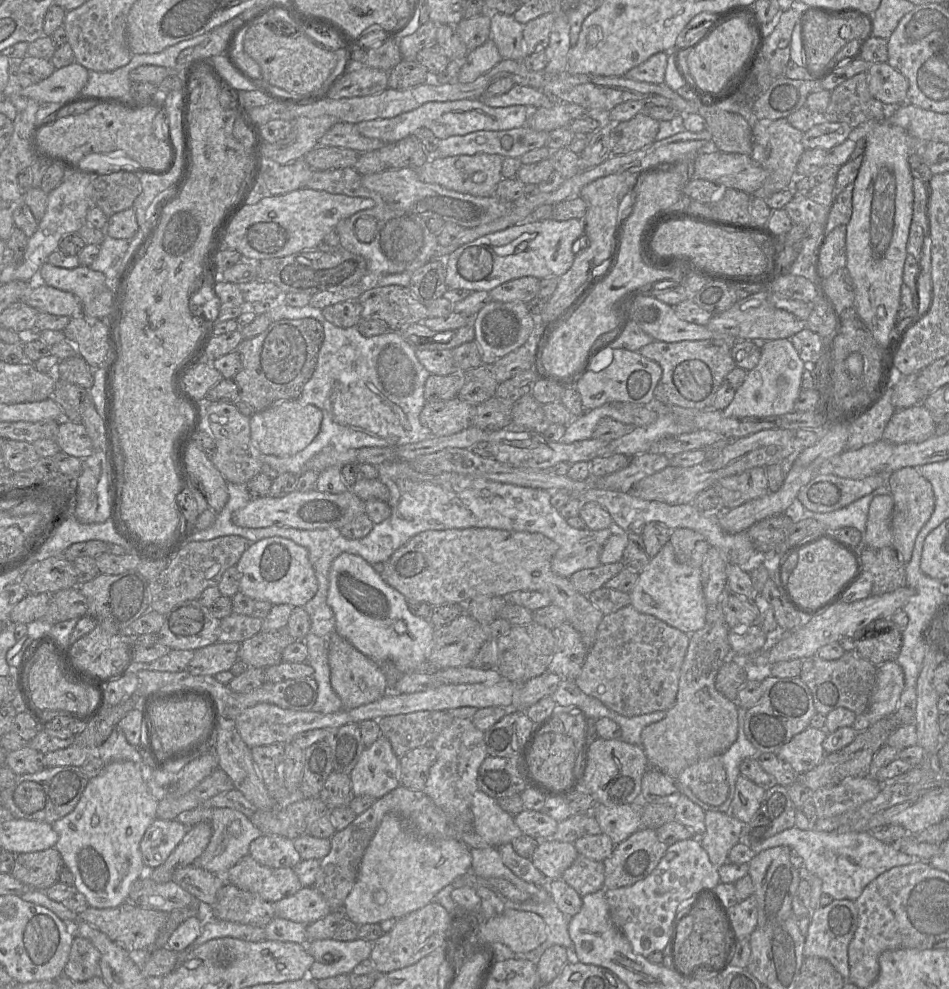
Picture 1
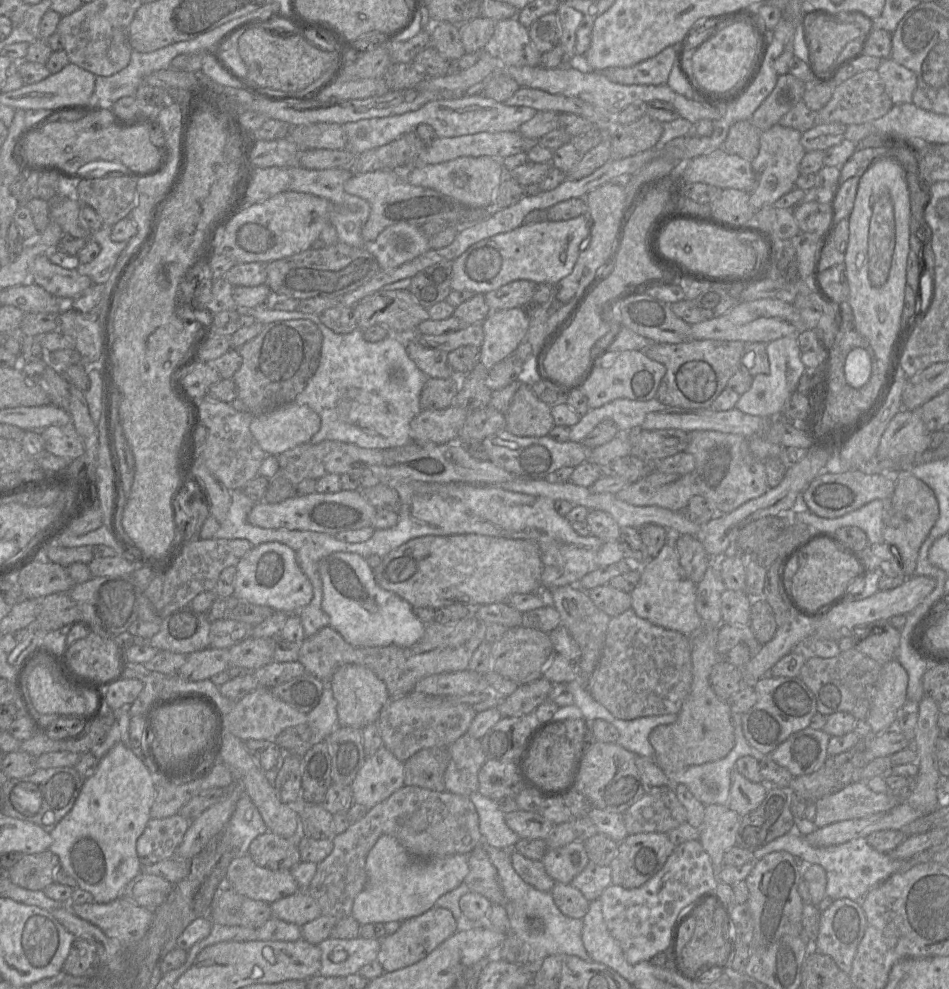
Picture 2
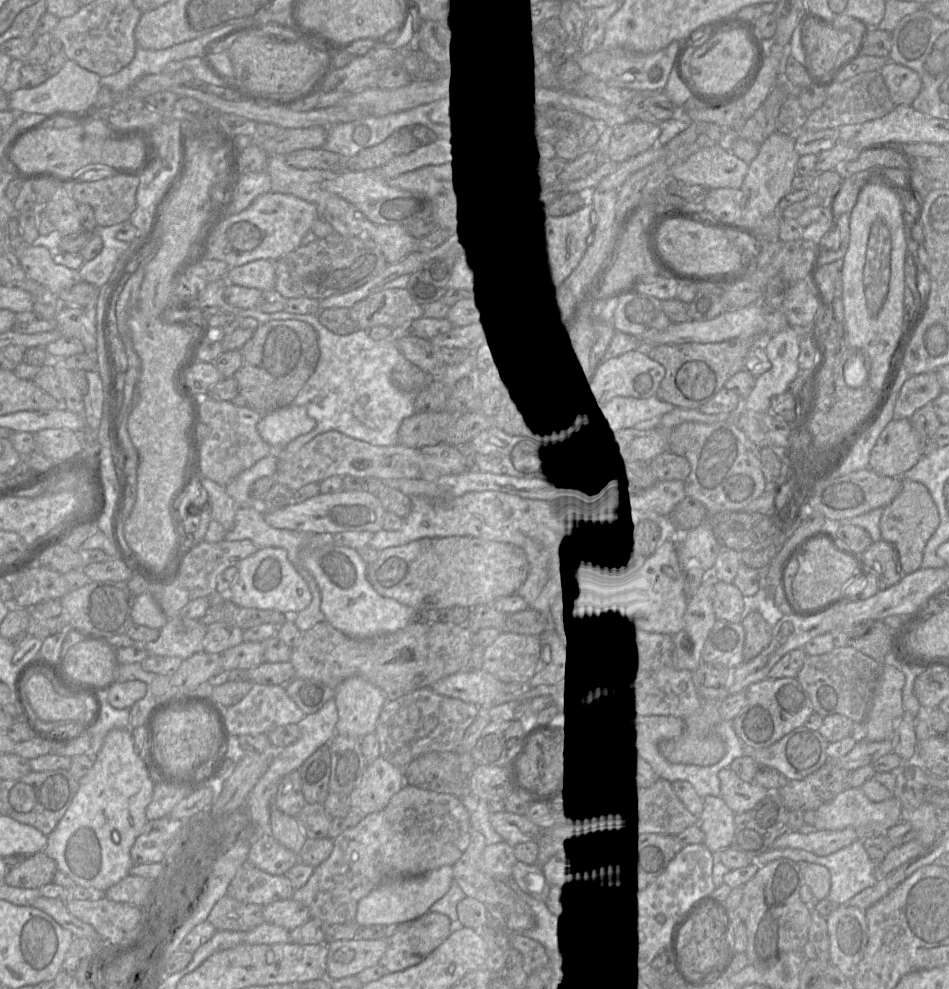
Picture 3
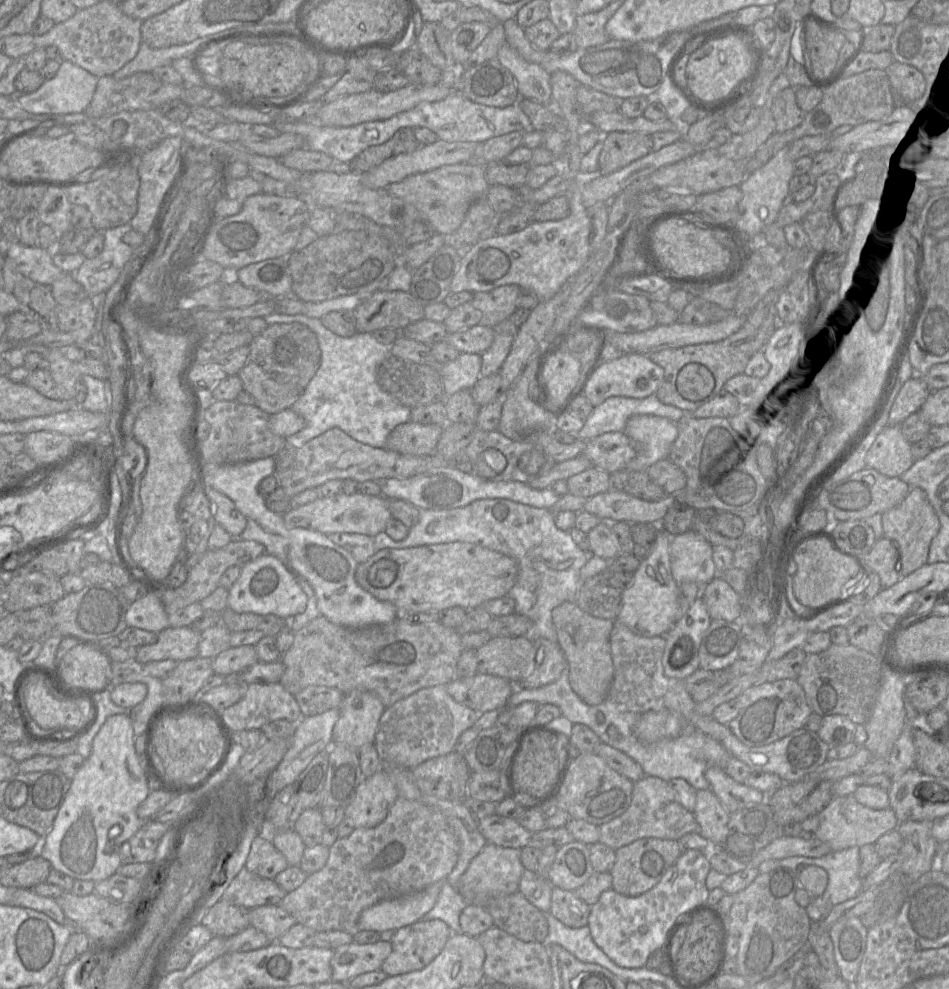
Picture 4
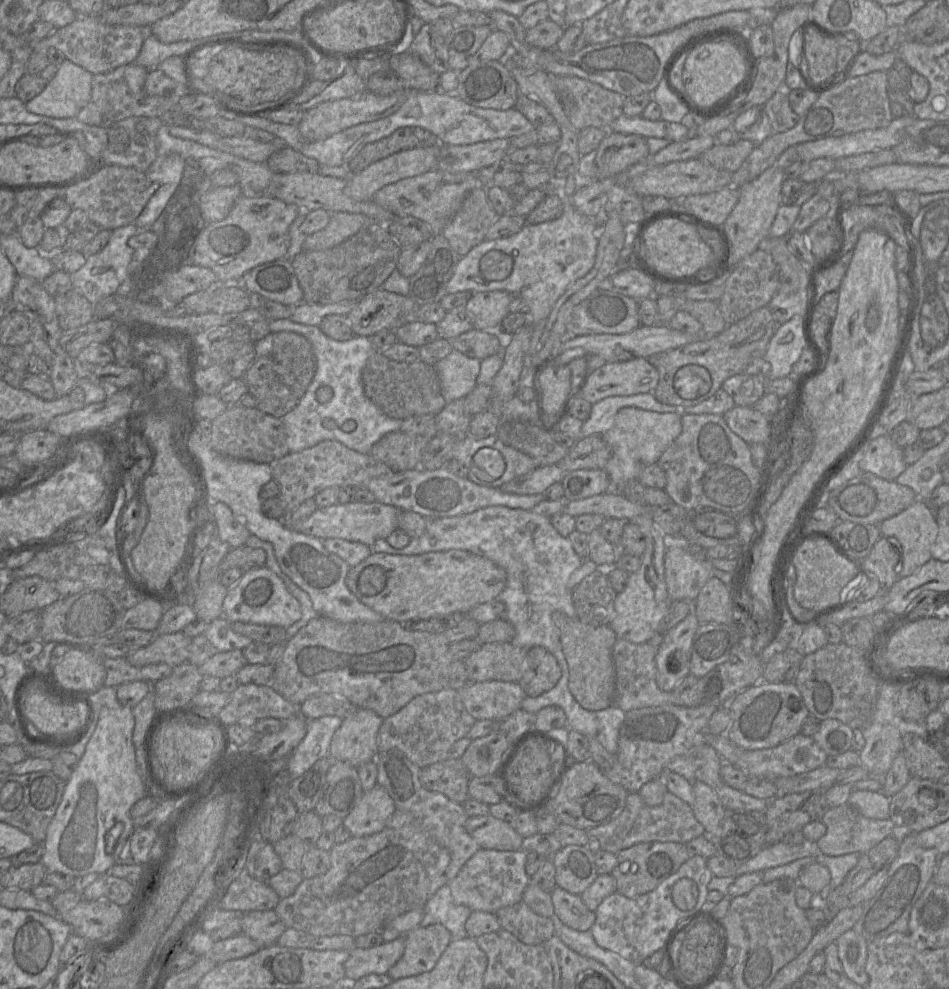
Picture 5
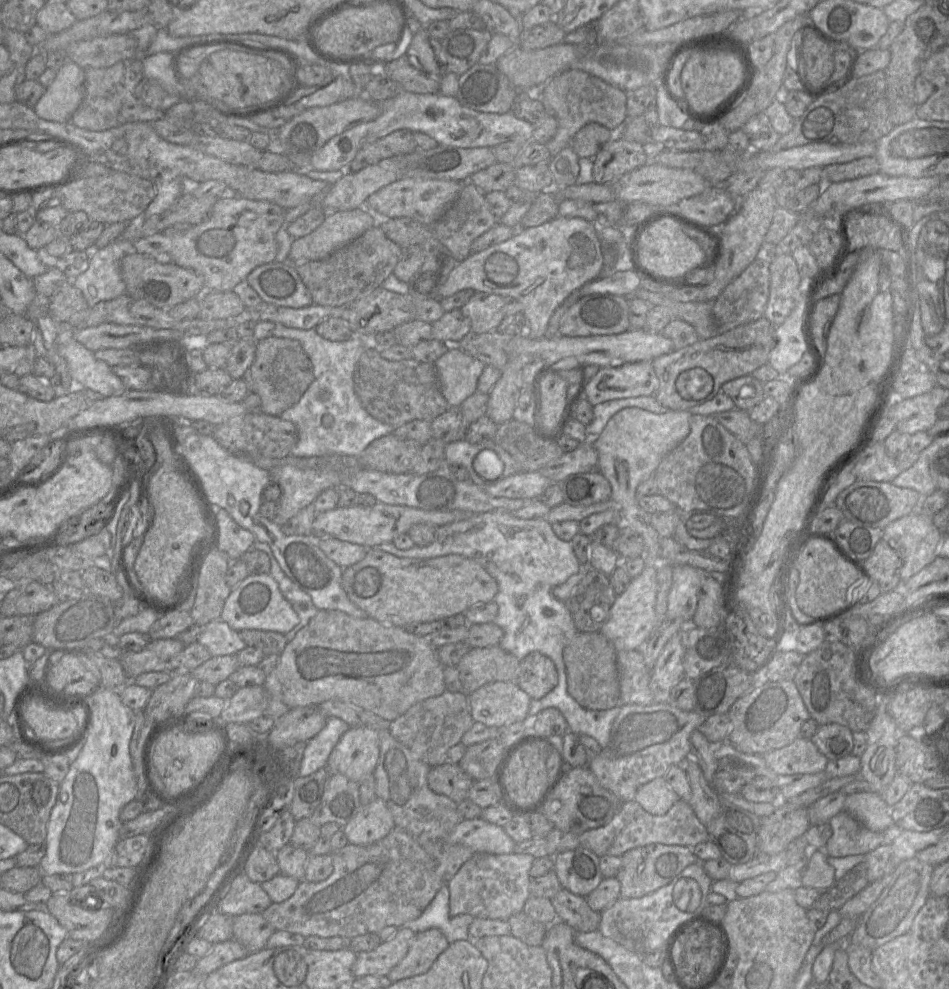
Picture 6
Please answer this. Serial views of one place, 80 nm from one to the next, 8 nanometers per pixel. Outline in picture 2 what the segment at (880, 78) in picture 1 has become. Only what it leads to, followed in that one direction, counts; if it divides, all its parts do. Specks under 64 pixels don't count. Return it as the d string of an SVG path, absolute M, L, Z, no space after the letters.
M891 57L883 60L877 71L894 105L912 102L917 86L914 72L898 64Z

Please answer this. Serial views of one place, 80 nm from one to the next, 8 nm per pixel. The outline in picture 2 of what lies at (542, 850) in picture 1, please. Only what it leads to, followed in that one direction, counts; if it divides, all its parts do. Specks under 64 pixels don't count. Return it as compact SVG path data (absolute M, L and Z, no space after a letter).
M573 841L560 848L547 849L541 862L555 882L570 884L590 860L583 842Z

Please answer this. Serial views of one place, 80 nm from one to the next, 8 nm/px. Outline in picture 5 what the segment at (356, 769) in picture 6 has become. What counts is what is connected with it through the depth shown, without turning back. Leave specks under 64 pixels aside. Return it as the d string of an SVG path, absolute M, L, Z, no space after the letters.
M358 708L352 716L344 718L331 739L331 761L343 761L358 768L370 760L375 760L382 721L383 718L377 713L365 708Z

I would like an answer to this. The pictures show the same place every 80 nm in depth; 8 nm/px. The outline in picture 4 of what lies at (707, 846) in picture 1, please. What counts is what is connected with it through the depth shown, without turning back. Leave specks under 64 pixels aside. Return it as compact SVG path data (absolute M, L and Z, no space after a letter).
M711 788L697 791L693 814L699 826L699 833L709 841L711 847L719 847L727 836L730 813Z

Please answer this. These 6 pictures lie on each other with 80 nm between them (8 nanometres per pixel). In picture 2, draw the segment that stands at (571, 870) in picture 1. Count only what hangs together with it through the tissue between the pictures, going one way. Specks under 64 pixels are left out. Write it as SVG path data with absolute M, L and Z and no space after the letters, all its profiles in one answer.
M590 861L570 885L579 890L588 902L599 899L603 890L612 885L611 868L598 866Z

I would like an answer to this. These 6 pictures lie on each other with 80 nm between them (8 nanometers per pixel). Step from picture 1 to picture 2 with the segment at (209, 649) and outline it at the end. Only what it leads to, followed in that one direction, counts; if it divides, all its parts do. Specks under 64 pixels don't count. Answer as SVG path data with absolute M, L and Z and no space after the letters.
M207 647L187 655L177 674L188 681L201 681L227 671L228 667L229 649Z

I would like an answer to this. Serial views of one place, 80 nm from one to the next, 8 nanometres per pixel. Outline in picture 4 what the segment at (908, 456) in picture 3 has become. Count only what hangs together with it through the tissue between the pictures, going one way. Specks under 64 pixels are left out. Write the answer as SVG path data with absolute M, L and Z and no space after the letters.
M899 425L885 427L869 448L865 463L888 477L900 477L913 464L909 443Z

